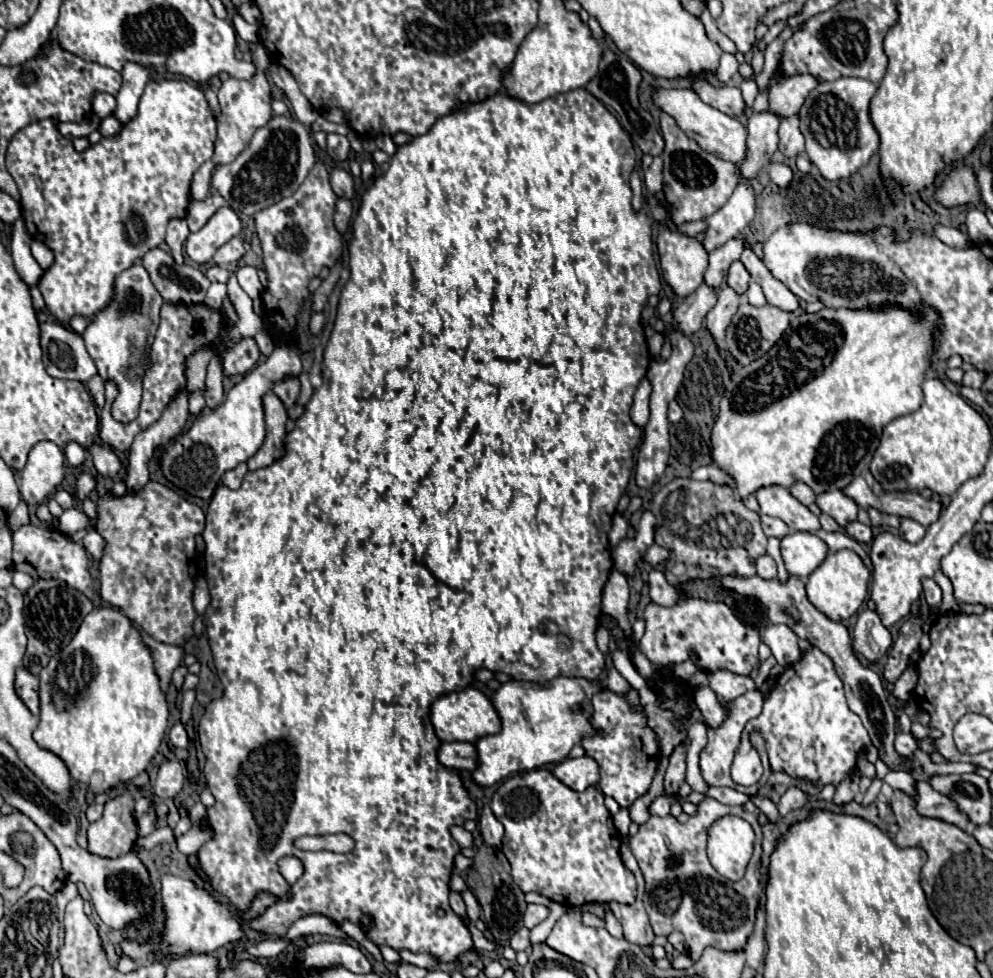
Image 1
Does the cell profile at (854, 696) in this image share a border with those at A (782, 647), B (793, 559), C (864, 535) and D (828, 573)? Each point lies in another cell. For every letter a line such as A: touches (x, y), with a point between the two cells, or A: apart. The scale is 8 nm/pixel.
A: touches (789, 628)
B: touches (797, 577)
C: apart
D: touches (817, 608)

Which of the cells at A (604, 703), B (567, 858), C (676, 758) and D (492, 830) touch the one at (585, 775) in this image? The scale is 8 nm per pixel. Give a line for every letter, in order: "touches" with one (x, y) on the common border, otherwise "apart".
A: touches (597, 766)
B: touches (567, 785)
C: apart
D: apart

